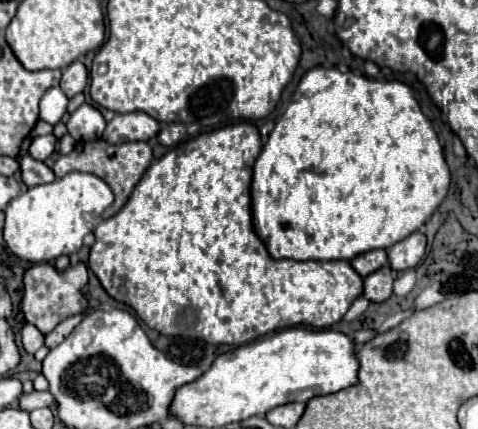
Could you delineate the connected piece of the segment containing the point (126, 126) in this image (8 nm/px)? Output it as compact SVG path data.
M142 111L116 115L102 135L108 143L126 143L126 141L150 141L158 135L160 123Z

